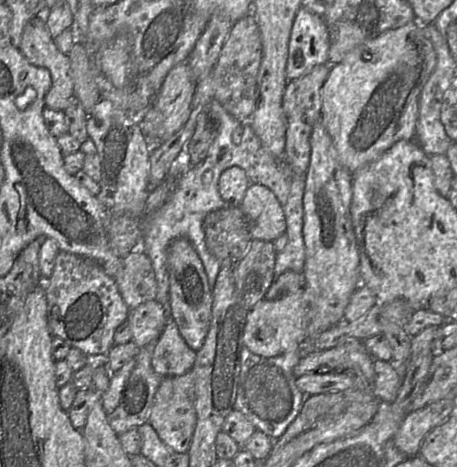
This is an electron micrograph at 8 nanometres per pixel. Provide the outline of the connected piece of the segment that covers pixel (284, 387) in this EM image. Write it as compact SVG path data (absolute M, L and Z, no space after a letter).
M246 346L241 350L240 379L235 410L242 413L257 430L278 440L300 413L306 395L297 387L293 370L300 361L300 348L288 349L274 357L261 357Z

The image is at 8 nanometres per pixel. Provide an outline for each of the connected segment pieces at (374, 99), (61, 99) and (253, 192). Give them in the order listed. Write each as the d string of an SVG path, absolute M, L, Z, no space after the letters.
M414 21L402 27L387 30L377 37L367 40L366 42L358 45L351 52L349 52L340 63L331 66L330 72L321 88L322 108L320 121L322 122L323 126L325 127L326 131L333 141L340 162L351 174L353 174L357 169L364 166L365 164L368 164L379 158L397 141L402 139L416 139L416 122L418 119L420 94L424 85L433 73L436 67L436 63L436 52L432 42L425 35L424 24L418 21Z
M44 15L26 23L18 49L30 64L49 70L51 87L45 96L45 106L64 111L74 96L70 60L55 45Z
M250 183L239 206L248 221L252 239L273 242L286 232L283 207L266 186Z

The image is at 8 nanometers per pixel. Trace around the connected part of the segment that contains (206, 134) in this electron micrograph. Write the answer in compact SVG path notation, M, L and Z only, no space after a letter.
M205 106L197 117L194 133L186 146L191 155L191 165L199 165L205 159L218 132L218 119L211 114L209 107Z

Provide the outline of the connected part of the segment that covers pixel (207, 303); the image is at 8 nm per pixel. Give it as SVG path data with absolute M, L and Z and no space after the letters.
M177 238L170 244L167 255L167 271L171 317L176 322L187 345L197 352L202 347L209 330L213 289L209 285L199 255L186 238Z

